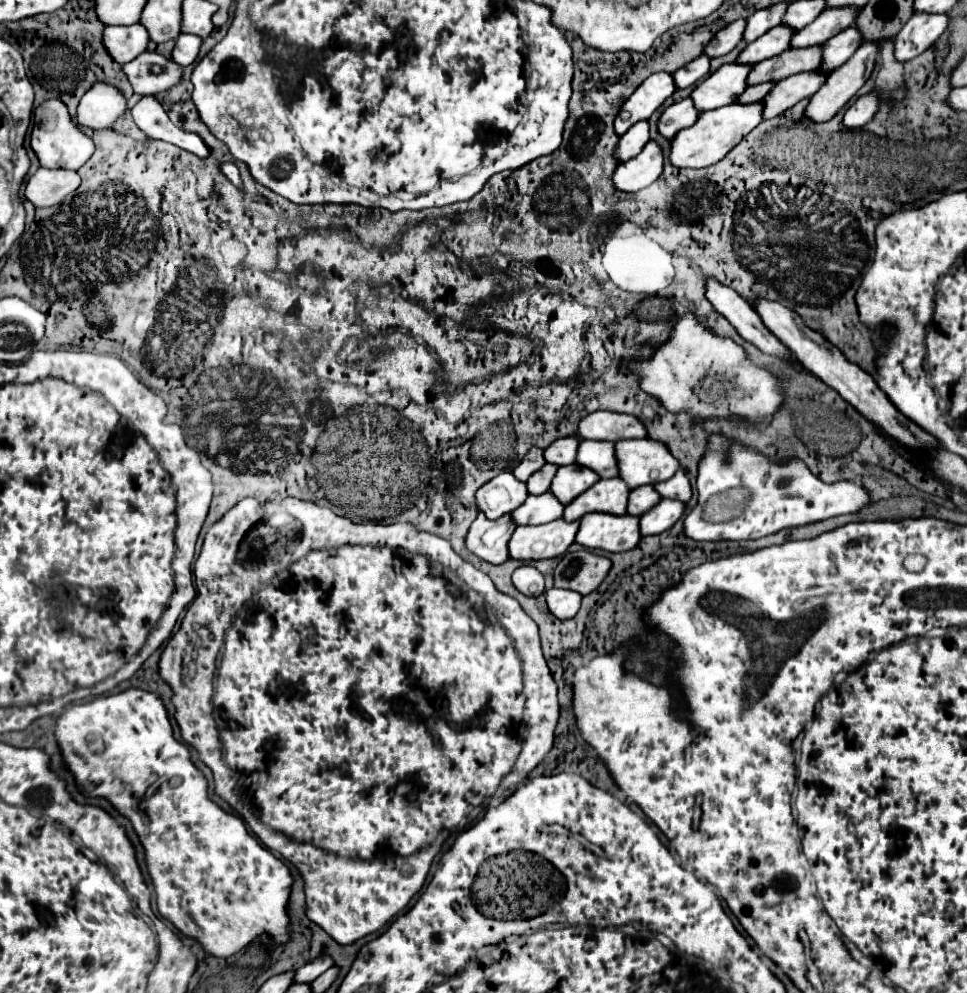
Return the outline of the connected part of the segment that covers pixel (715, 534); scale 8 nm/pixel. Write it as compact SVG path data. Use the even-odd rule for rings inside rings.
M712 435L708 439L708 453L702 457L700 467L698 467L698 505L684 517L684 535L688 535L688 539L694 541L748 541L748 539L760 539L766 535L772 535L776 531L782 529L790 529L790 527L800 527L800 525L808 525L808 523L816 523L828 517L836 517L836 515L844 515L844 513L856 513L860 507L868 505L870 497L866 493L866 489L858 483L858 481L838 481L838 483L822 483L818 477L814 477L808 467L794 459L788 465L776 465L772 461L768 461L762 453L756 453L752 449L744 449L742 445L730 445L730 441L722 435ZM732 487L746 487L750 491L750 501L744 509L742 515L726 521L726 523L708 523L702 519L702 507L704 503L722 491L728 491Z

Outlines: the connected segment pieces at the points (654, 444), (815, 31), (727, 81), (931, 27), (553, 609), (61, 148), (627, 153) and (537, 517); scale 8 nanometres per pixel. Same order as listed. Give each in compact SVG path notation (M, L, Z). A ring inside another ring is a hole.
M628 439L616 443L614 451L618 475L628 483L628 489L666 481L680 469L680 463L660 441Z
M840 7L840 9L826 9L818 15L816 21L812 21L808 27L796 31L790 39L792 49L812 47L812 45L824 45L830 37L840 33L842 29L854 25L858 17L858 11L854 7Z
M730 63L730 65L722 65L716 73L700 81L690 95L696 111L704 113L724 107L728 103L736 103L740 93L746 89L746 77L750 69L752 65Z
M916 13L894 37L896 61L910 61L924 49L932 47L934 41L946 31L948 15Z
M548 589L546 593L546 603L548 603L548 609L554 617L558 619L572 619L578 609L580 609L580 601L582 601L582 595L576 593L576 591L570 591L570 589Z
M58 99L44 101L40 107L36 107L36 111L34 111L34 129L32 129L32 135L30 135L30 147L34 149L40 167L46 167L46 169L70 169L70 171L76 171L94 153L92 139L86 137L72 123L72 117L70 117L68 109Z
M640 121L640 123L636 123L632 129L628 129L622 137L620 137L620 141L618 141L618 145L616 145L616 149L614 149L614 159L618 161L618 163L624 163L624 161L628 161L628 159L632 159L636 153L640 153L640 149L648 143L648 131L650 131L650 125L648 125L648 121Z
M550 493L544 495L528 495L528 499L510 515L512 521L520 525L542 525L562 517L564 507Z

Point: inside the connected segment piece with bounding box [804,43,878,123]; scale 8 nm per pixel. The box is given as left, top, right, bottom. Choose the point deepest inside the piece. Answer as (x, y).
(841, 85)

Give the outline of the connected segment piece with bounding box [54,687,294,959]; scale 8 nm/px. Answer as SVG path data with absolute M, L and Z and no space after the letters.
M130 687L88 703L72 703L56 717L54 737L80 793L108 799L112 807L132 823L144 847L144 861L158 897L158 911L182 935L194 937L208 955L218 959L236 955L264 935L272 939L272 949L290 941L288 901L294 885L290 869L268 849L262 849L238 815L220 809L210 798L208 781L192 763L188 745L183 739L174 739L168 711L158 693Z

